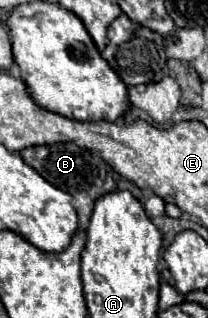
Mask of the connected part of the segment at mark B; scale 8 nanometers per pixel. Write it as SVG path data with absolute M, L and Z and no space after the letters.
M57 142L57 144L43 144L43 146L31 146L19 152L21 158L35 168L47 182L53 186L61 188L63 192L75 194L79 190L89 190L93 182L97 180L97 166L99 166L99 156L91 150L79 148L75 142Z

